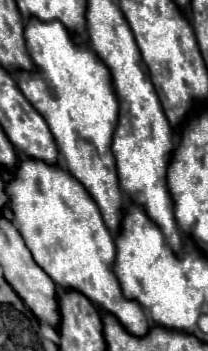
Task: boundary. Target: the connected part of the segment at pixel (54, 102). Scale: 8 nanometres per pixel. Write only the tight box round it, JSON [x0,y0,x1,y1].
[16,18,122,232]

